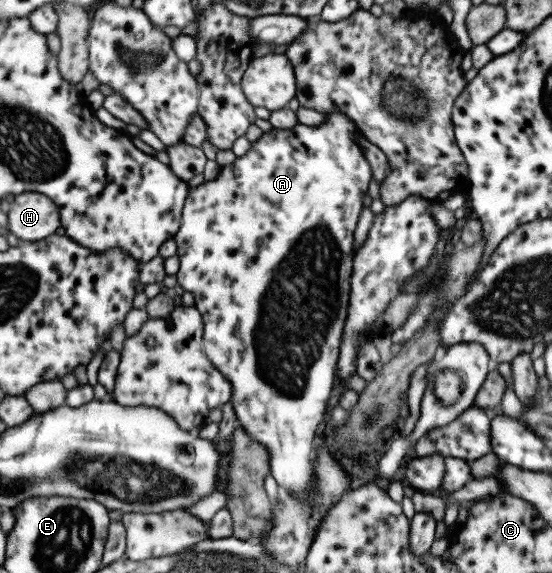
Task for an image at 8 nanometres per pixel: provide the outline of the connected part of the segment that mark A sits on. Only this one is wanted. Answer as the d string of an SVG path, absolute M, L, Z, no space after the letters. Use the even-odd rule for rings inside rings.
M330 111L329 113L325 113L325 117L326 119L324 119L324 122L319 123L316 126L298 123L289 129L277 129L272 127L269 131L266 131L266 133L262 133L254 142L251 142L250 147L245 154L236 157L233 160L233 163L219 166L217 175L212 180L203 181L201 184L197 185L197 187L189 187L189 190L187 190L187 196L184 200L184 207L181 210L178 231L172 236L172 240L176 243L176 253L174 255L176 255L179 260L179 270L175 273L176 283L184 291L189 291L189 293L193 294L194 302L192 306L200 313L203 323L203 337L201 340L203 353L213 364L213 367L215 367L217 371L220 371L221 375L225 376L225 379L229 380L230 401L233 406L235 417L237 421L239 421L239 425L242 427L244 433L246 433L253 441L258 441L261 445L266 447L266 451L268 451L270 474L279 486L280 491L287 492L289 495L294 495L296 498L299 498L304 502L308 502L308 497L312 494L312 487L314 486L314 483L312 483L314 480L312 479L314 446L312 444L315 441L312 441L311 439L317 439L321 434L317 426L321 423L323 411L325 411L325 405L327 405L327 399L329 399L329 391L331 391L331 387L333 387L333 371L336 370L335 362L338 354L338 345L340 344L341 335L343 335L343 325L346 319L346 309L350 294L349 278L352 271L353 253L355 251L352 244L353 233L357 225L357 219L359 219L359 213L361 213L361 209L363 209L363 196L367 194L367 184L372 178L368 161L364 158L363 152L358 144L358 139L362 135L360 135L360 131L358 131L356 125L346 117L346 115L340 113L340 111Z

